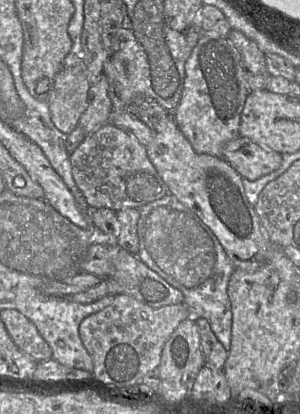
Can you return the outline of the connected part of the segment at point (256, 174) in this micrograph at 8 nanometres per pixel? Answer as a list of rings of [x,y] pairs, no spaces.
[[[238,136],[224,145],[222,157],[242,178],[250,181],[272,173],[282,163],[280,153],[263,148],[242,136]]]

